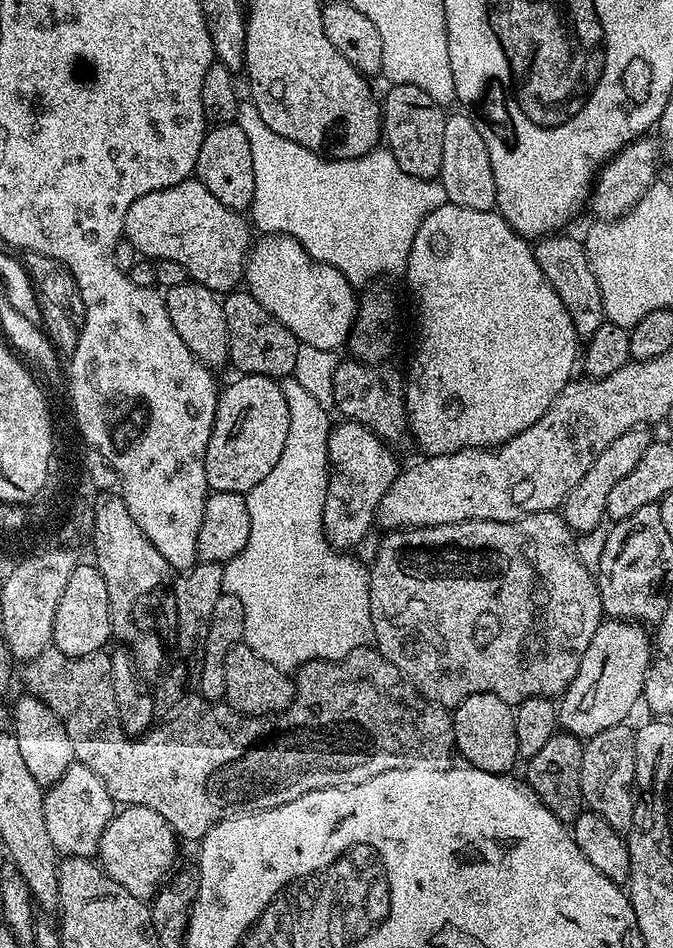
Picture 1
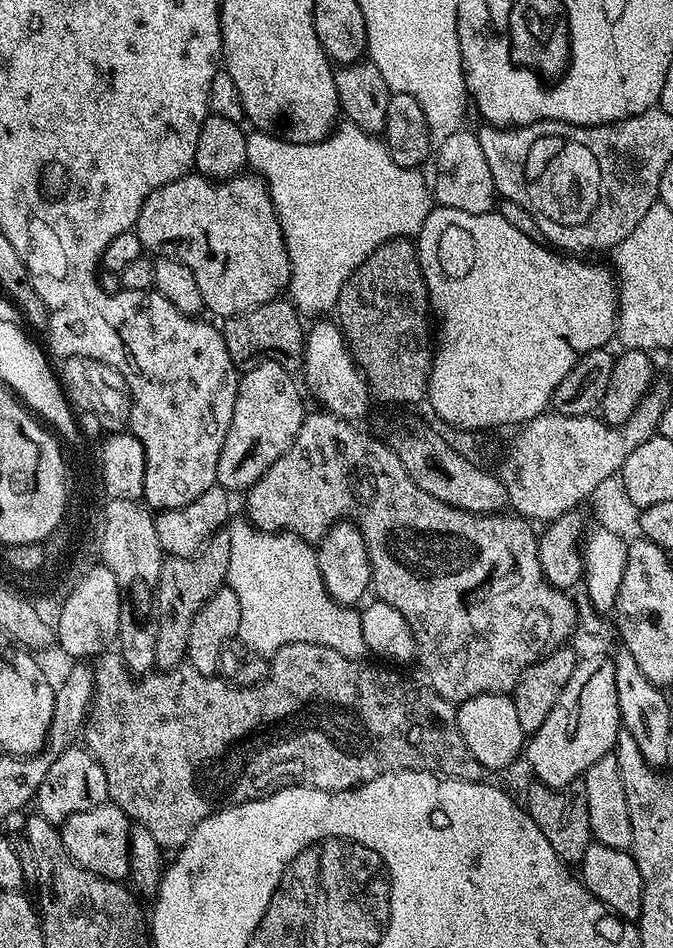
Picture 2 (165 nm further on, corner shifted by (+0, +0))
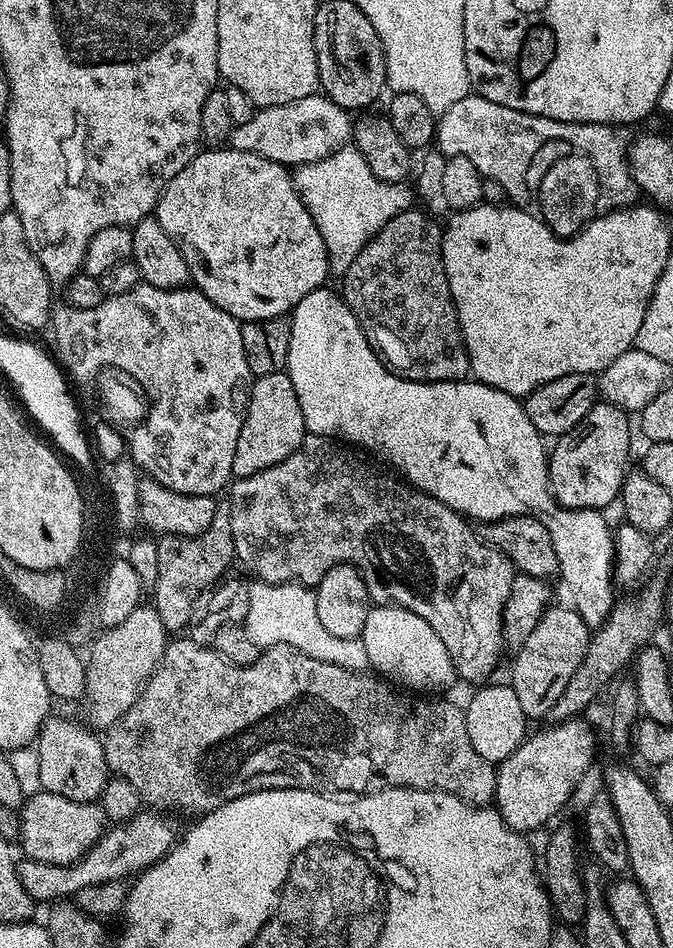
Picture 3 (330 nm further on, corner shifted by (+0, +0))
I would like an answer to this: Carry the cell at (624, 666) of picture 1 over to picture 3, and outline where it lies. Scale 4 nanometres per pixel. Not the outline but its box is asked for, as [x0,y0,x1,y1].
[495,718,596,834]

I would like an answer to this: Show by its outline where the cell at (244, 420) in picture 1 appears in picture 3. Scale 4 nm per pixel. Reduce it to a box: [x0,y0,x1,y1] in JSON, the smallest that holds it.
[233,371,305,477]

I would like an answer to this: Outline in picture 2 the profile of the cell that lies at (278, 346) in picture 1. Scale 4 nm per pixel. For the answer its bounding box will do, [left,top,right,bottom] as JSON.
[222,298,306,374]

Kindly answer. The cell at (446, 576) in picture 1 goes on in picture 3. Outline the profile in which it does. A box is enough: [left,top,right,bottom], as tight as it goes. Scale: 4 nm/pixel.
[230,434,514,681]

